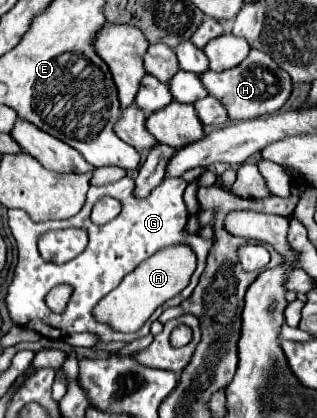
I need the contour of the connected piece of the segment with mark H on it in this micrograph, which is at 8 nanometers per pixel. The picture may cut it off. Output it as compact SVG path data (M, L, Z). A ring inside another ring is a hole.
M251 50L245 62L241 62L241 66L237 68L229 68L225 72L207 70L205 74L199 74L199 78L207 92L227 108L229 120L251 120L269 116L289 100L293 90L289 74L285 74L285 70L281 70L273 62L273 58L269 58L269 54L261 50Z

